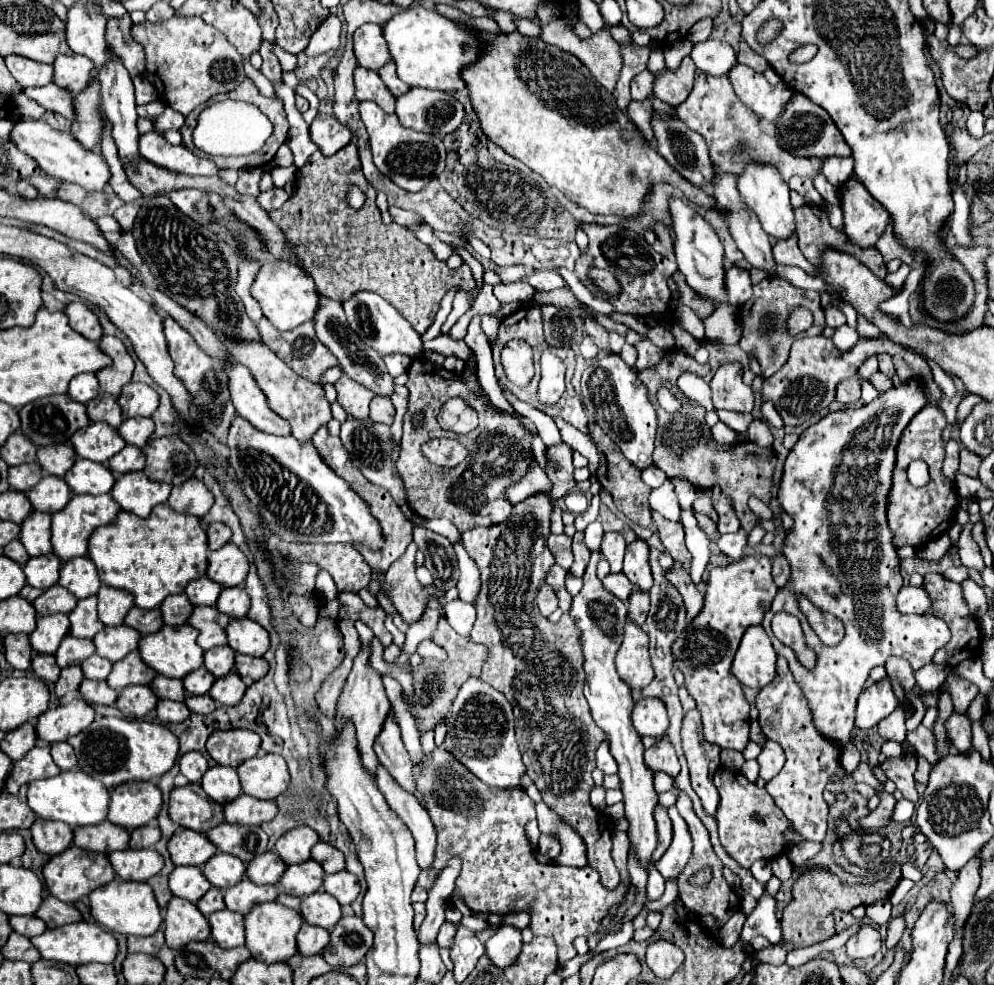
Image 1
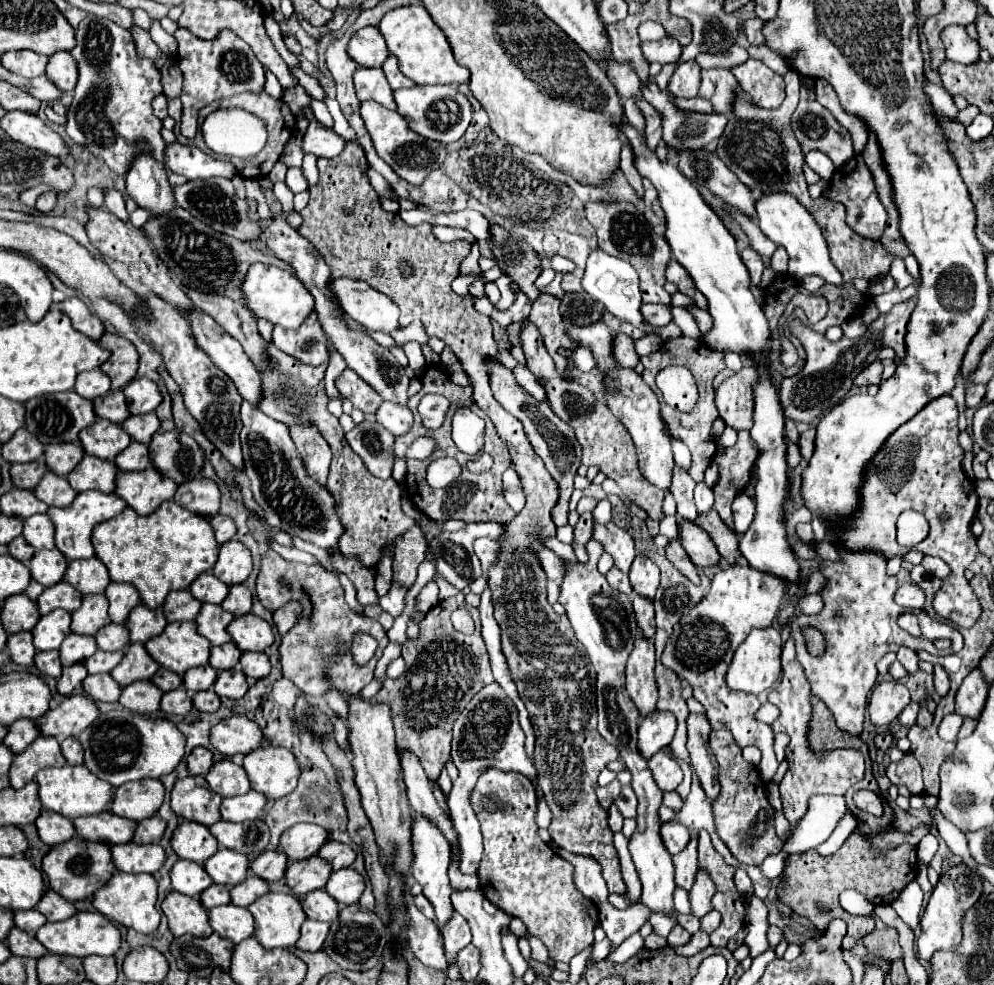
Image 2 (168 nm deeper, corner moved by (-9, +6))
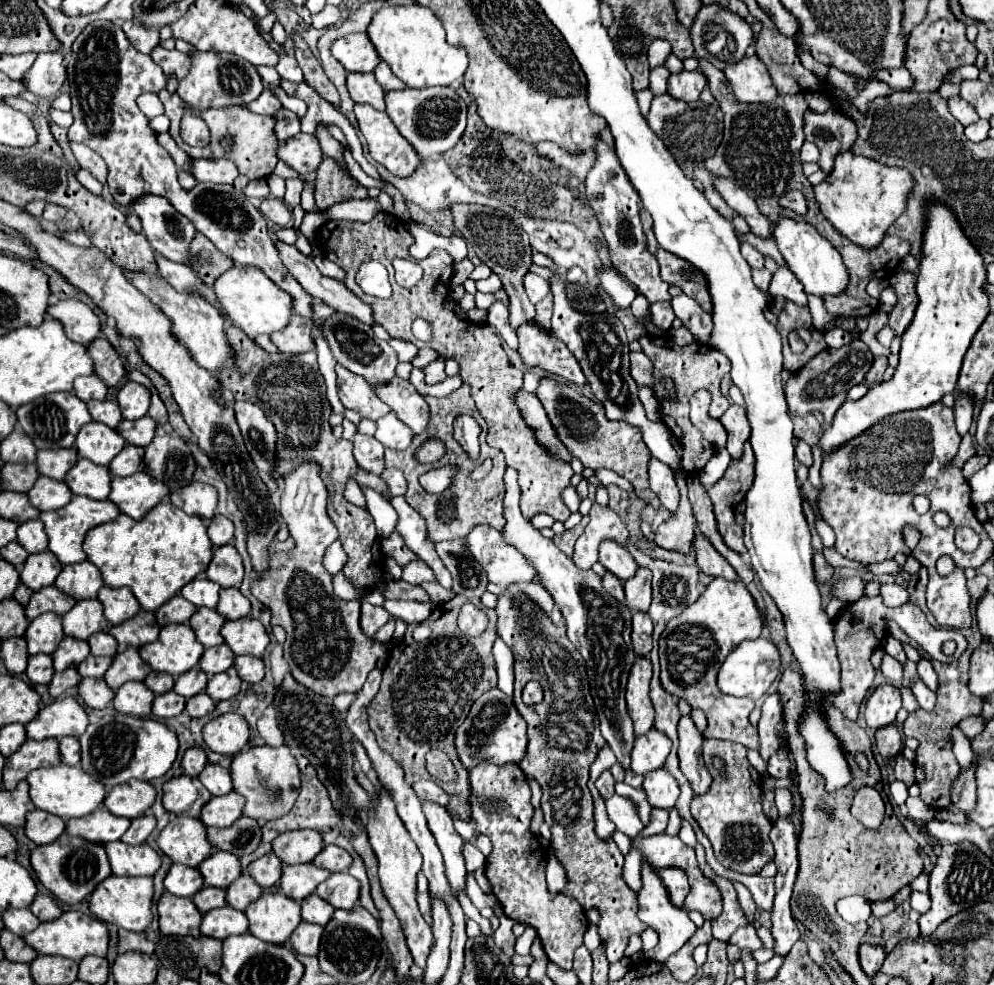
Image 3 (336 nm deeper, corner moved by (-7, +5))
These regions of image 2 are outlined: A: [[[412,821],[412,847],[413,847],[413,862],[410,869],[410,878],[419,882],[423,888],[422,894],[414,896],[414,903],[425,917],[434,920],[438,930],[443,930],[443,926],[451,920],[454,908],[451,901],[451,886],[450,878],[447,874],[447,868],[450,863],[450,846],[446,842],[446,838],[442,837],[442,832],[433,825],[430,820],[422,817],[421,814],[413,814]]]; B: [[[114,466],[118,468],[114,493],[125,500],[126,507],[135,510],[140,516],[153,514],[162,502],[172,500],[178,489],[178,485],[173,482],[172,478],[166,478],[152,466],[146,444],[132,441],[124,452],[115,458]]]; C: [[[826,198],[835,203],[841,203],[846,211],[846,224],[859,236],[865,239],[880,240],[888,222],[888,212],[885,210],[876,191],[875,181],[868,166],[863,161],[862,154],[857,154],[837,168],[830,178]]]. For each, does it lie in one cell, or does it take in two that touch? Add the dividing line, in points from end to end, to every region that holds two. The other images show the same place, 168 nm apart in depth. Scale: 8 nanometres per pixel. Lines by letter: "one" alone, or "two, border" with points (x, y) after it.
A: two, border (423, 893), (432, 906), (434, 919)
B: two, border (151, 465), (133, 471), (118, 471)
C: one

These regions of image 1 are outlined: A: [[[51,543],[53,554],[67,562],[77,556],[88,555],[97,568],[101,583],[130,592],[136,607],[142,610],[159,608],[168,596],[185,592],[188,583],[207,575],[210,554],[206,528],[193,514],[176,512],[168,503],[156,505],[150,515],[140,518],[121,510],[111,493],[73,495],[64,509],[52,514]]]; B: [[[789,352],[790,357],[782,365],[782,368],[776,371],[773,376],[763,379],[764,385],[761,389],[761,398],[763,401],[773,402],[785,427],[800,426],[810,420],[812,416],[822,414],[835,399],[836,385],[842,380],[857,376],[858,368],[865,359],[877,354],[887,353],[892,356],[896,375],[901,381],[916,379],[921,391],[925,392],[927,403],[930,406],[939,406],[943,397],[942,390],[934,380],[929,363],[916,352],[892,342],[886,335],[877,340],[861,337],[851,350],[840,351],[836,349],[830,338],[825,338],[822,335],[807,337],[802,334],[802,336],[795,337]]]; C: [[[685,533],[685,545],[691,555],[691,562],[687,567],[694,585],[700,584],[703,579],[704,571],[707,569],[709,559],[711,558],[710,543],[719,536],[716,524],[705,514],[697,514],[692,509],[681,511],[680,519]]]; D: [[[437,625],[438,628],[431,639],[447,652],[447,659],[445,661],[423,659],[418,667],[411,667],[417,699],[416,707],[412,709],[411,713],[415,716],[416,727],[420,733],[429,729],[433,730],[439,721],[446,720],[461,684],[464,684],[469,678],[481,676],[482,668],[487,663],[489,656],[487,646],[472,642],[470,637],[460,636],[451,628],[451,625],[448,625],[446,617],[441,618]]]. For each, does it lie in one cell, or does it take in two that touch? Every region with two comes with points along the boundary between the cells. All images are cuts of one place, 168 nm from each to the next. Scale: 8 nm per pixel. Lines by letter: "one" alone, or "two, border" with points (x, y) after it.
A: two, border (121, 510), (114, 519), (101, 525), (89, 537), (87, 554)
B: one
C: two, border (695, 513), (694, 517), (698, 526), (710, 541)
D: one

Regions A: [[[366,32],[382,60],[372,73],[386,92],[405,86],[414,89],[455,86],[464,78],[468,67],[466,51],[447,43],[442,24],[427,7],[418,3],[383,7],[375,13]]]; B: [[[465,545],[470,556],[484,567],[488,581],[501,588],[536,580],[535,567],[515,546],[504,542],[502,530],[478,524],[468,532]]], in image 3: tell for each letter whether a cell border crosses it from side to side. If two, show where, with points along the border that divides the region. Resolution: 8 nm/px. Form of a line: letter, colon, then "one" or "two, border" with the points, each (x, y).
A: two, border (382, 61), (393, 73), (405, 85)
B: one

